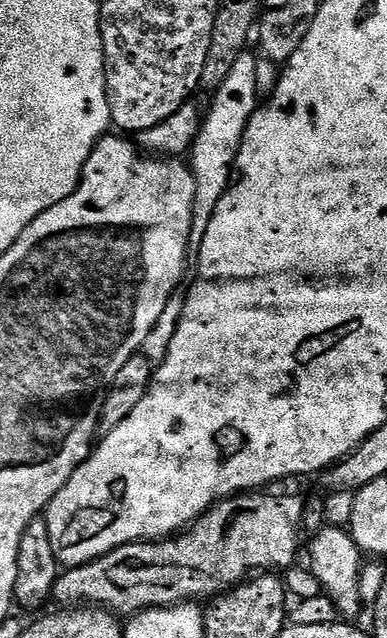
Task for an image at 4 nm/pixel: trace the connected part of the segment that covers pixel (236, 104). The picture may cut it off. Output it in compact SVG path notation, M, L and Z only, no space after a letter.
M247 49L236 59L231 73L220 87L213 92L210 109L205 112L203 123L190 152L190 166L193 171L196 189L193 194L193 217L189 233L191 252L196 253L201 247L204 232L216 211L216 205L226 194L227 187L234 177L238 162L239 149L242 146L244 131L252 115L258 109L260 98L256 91L256 67L259 58L253 50Z

